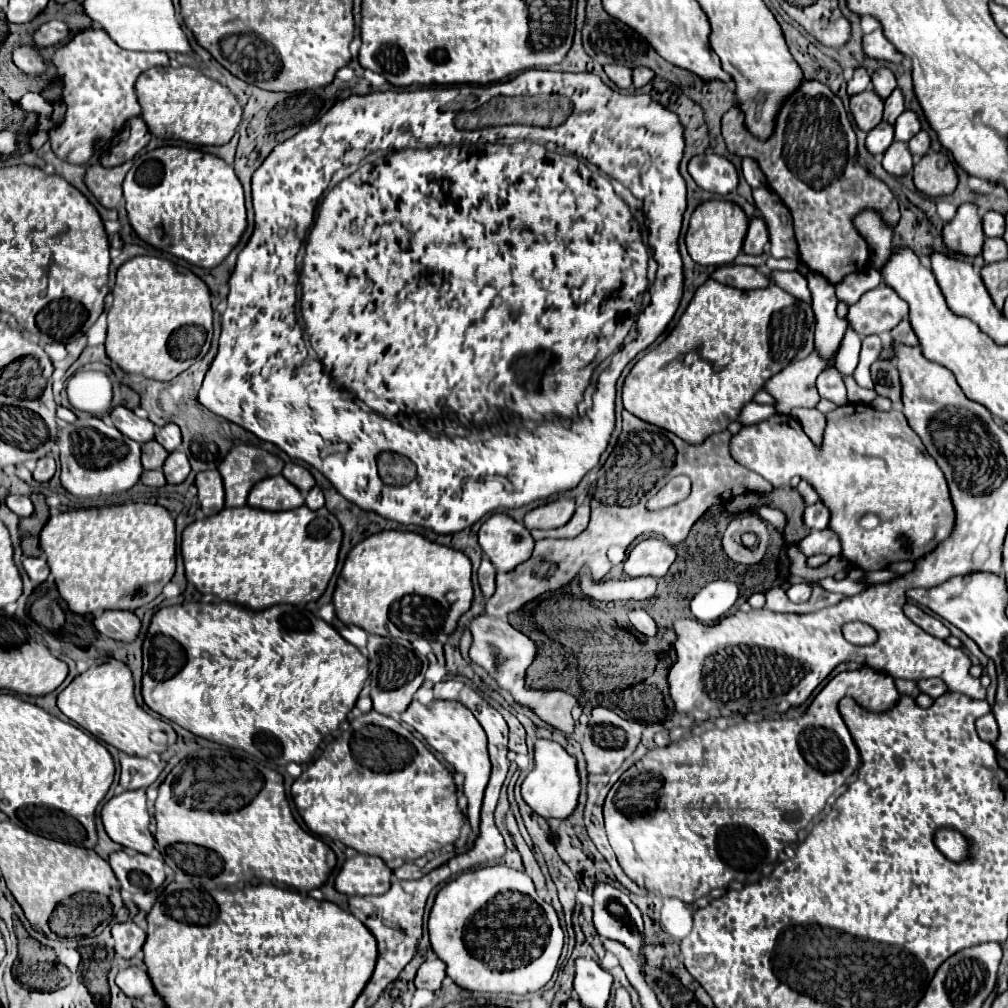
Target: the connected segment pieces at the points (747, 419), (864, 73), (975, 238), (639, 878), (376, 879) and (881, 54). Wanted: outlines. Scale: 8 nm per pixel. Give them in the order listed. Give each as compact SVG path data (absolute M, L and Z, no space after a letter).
M750 402L744 406L744 410L740 412L738 416L738 422L742 426L752 426L752 424L758 424L766 418L770 418L772 414L776 414L776 410L772 406L762 406L762 404L756 404L756 402Z
M856 68L854 76L848 80L848 94L864 92L870 86L870 72L866 68Z
M970 202L962 204L956 216L944 226L942 236L950 250L958 250L968 256L980 254L986 236L982 232L982 218L978 214L978 206Z
M860 668L842 672L820 690L800 718L782 720L782 706L746 716L722 716L710 710L712 728L708 728L708 732L654 750L648 756L648 774L662 778L662 792L656 794L656 800L630 810L632 804L624 804L624 796L618 796L614 786L604 802L606 834L626 876L640 888L692 904L710 890L746 884L754 874L760 874L762 868L776 864L784 848L796 842L802 816L804 828L808 828L814 816L826 806L826 800L860 766L860 752L838 712L838 702L844 696L880 702L880 712L886 712L896 704L900 694L894 678L882 670Z
M356 854L346 860L336 876L336 890L348 896L374 896L388 892L392 870L376 856Z
M876 28L872 34L864 36L864 52L876 60L888 60L888 62L902 62L904 54L886 40L882 28Z

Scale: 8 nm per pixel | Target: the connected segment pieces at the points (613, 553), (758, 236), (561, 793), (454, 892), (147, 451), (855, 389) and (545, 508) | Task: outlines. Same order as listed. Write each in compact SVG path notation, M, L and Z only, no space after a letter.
M612 544L612 546L608 550L608 558L610 562L613 565L616 565L624 561L626 558L625 550L628 547L629 546L626 546L626 548L624 548L624 546L620 546L620 544Z
M760 216L750 218L748 222L748 232L744 240L744 252L746 254L762 254L764 244L768 242L768 228Z
M536 740L536 766L526 776L522 784L522 798L540 816L548 818L568 818L578 804L580 778L576 770L576 760L552 740Z
M488 866L488 868L478 868L474 872L466 872L458 878L454 878L452 882L448 882L436 896L432 912L430 912L430 920L428 920L428 932L430 932L430 942L432 942L432 950L436 952L436 956L446 964L446 974L464 990L478 990L478 992L512 992L512 994L528 994L528 992L536 992L540 988L546 986L546 982L552 978L554 970L556 970L556 962L560 958L562 952L562 928L556 916L556 910L552 908L552 904L546 904L534 888L532 878L526 872L508 868L508 866Z
M150 440L150 442L142 444L142 466L146 470L162 468L162 464L166 462L166 458L168 458L166 448L162 448L162 444L158 444L156 440Z
M843 376L843 381L847 389L848 400L851 403L871 403L877 396L874 389L861 388L855 382L853 376Z
M572 498L552 500L548 504L542 504L542 506L534 508L534 510L530 510L524 516L524 526L528 530L534 530L534 528L542 528L542 530L560 528L572 518L574 508L576 508L576 504L574 504Z

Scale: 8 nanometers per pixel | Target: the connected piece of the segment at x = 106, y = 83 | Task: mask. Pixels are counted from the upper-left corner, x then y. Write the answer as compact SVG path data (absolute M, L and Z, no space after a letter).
M86 28L54 52L52 64L62 78L62 92L66 92L66 116L56 130L48 132L50 144L58 158L72 164L84 164L94 156L96 138L114 138L126 120L140 116L134 82L148 68L168 66L168 56L164 52L122 50L104 30Z

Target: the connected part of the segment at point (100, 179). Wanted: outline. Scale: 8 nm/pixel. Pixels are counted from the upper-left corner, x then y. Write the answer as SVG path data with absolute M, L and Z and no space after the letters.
M132 160L114 168L104 168L100 162L88 166L84 182L104 208L116 210L122 204L122 180L132 168Z

